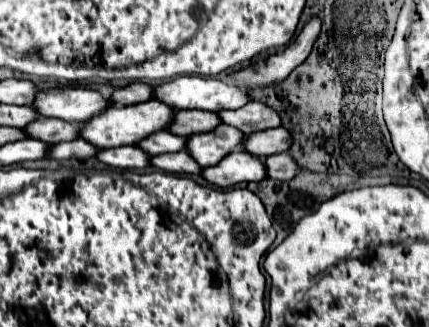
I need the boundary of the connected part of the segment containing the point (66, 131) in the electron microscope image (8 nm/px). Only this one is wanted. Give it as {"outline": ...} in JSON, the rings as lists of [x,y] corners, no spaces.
{"outline":[[[35,118],[23,130],[25,130],[27,138],[37,138],[37,140],[49,142],[49,144],[59,144],[63,140],[75,140],[77,132],[79,132],[77,126],[57,120],[57,118]]]}

